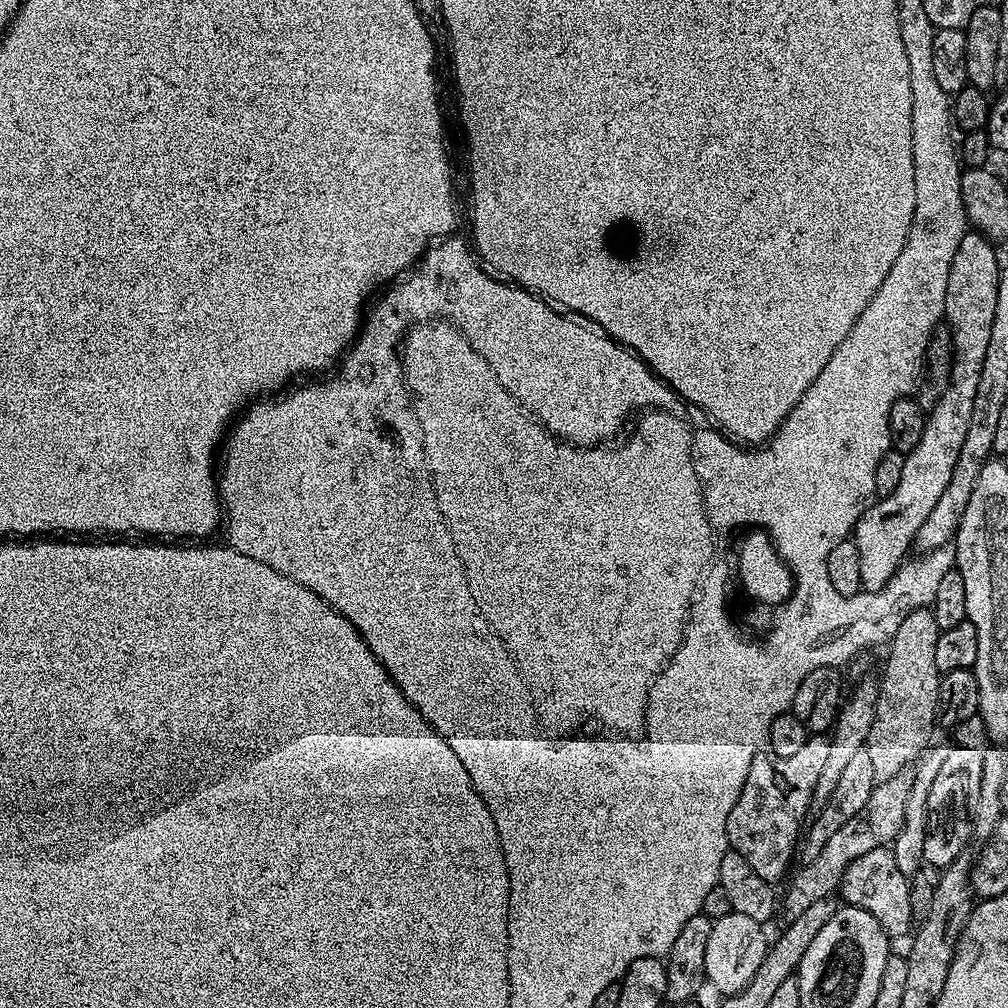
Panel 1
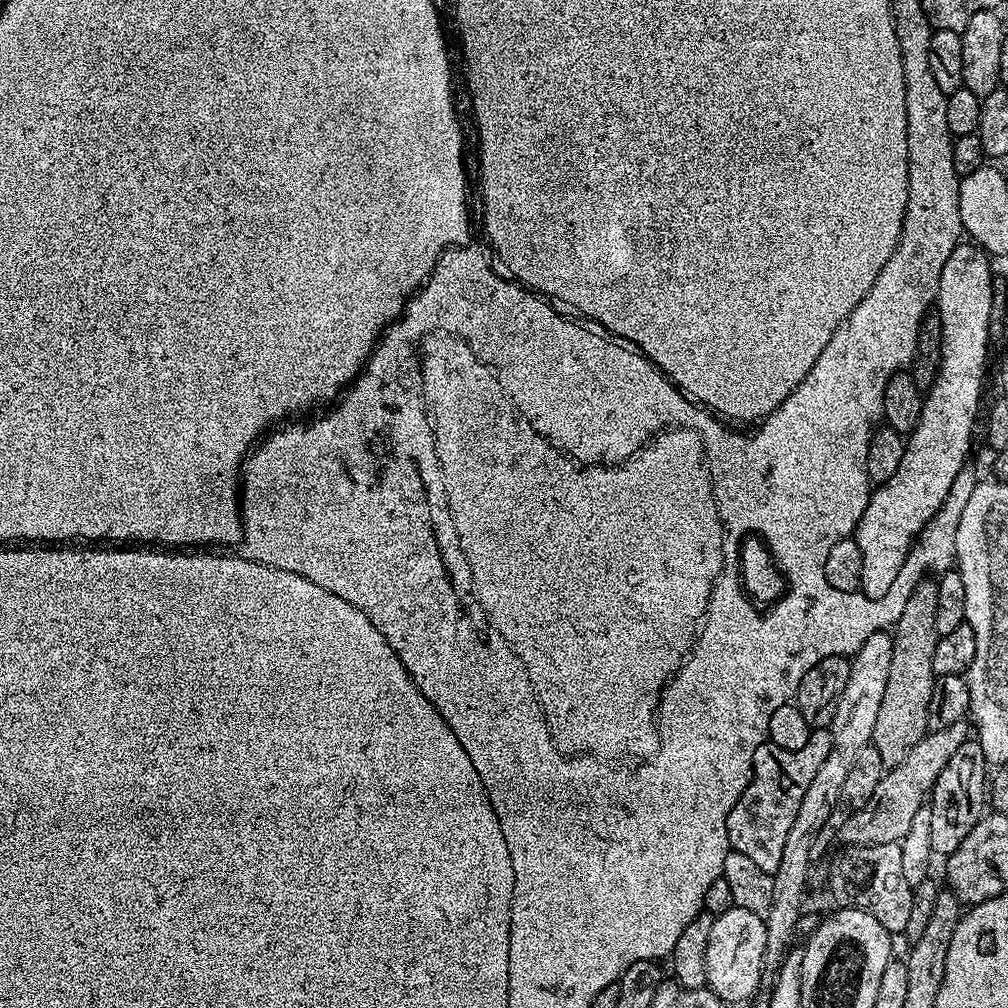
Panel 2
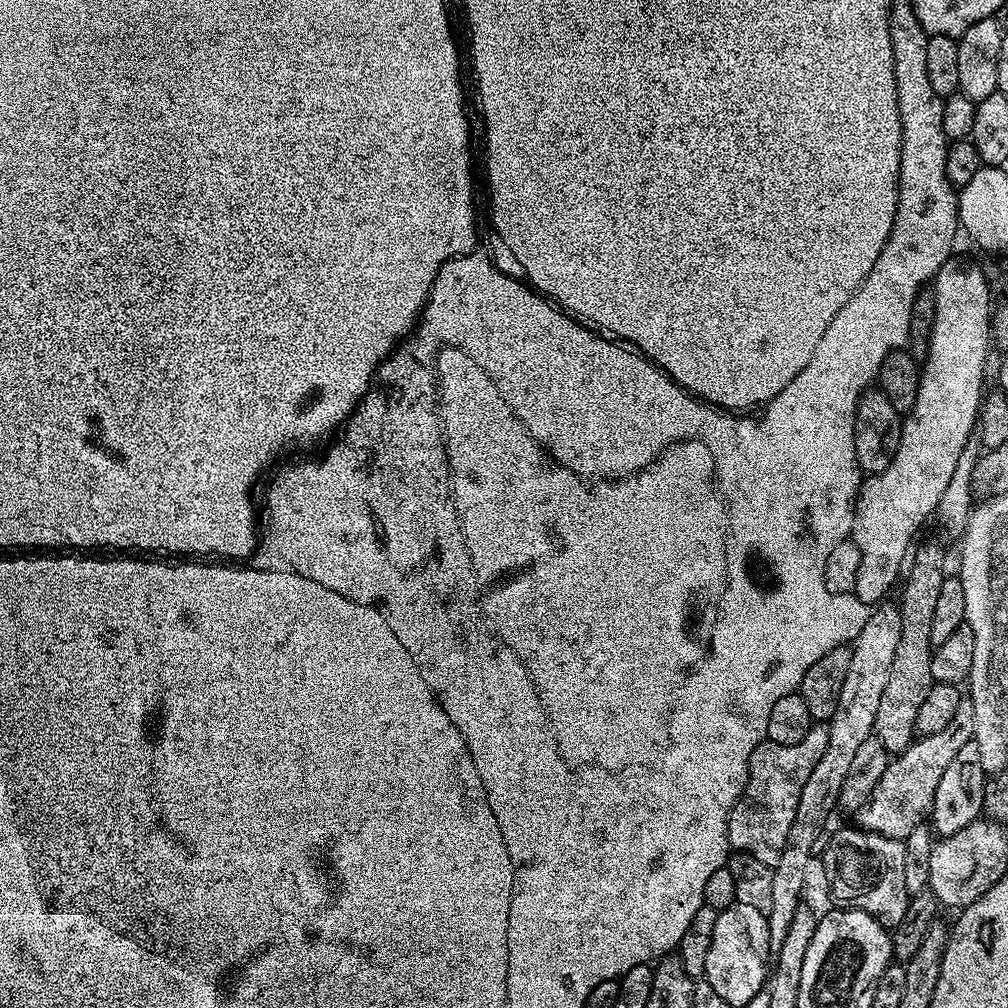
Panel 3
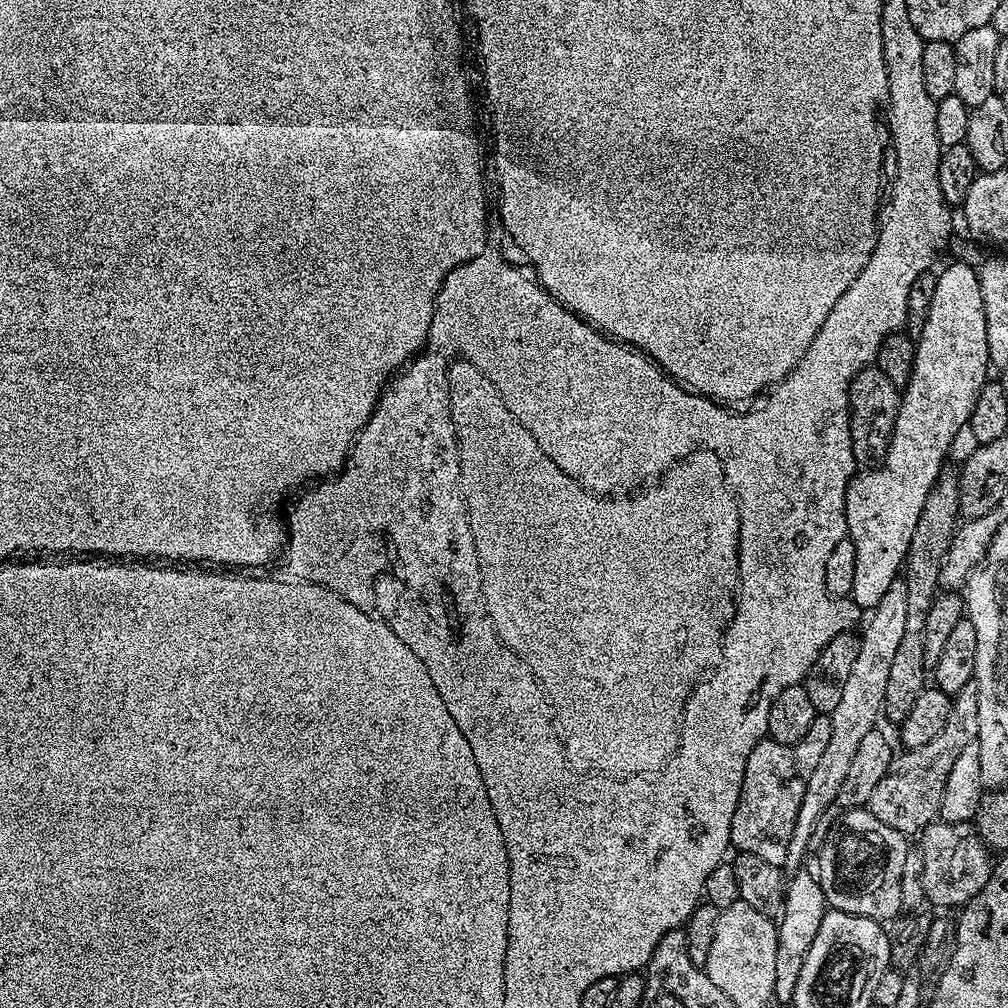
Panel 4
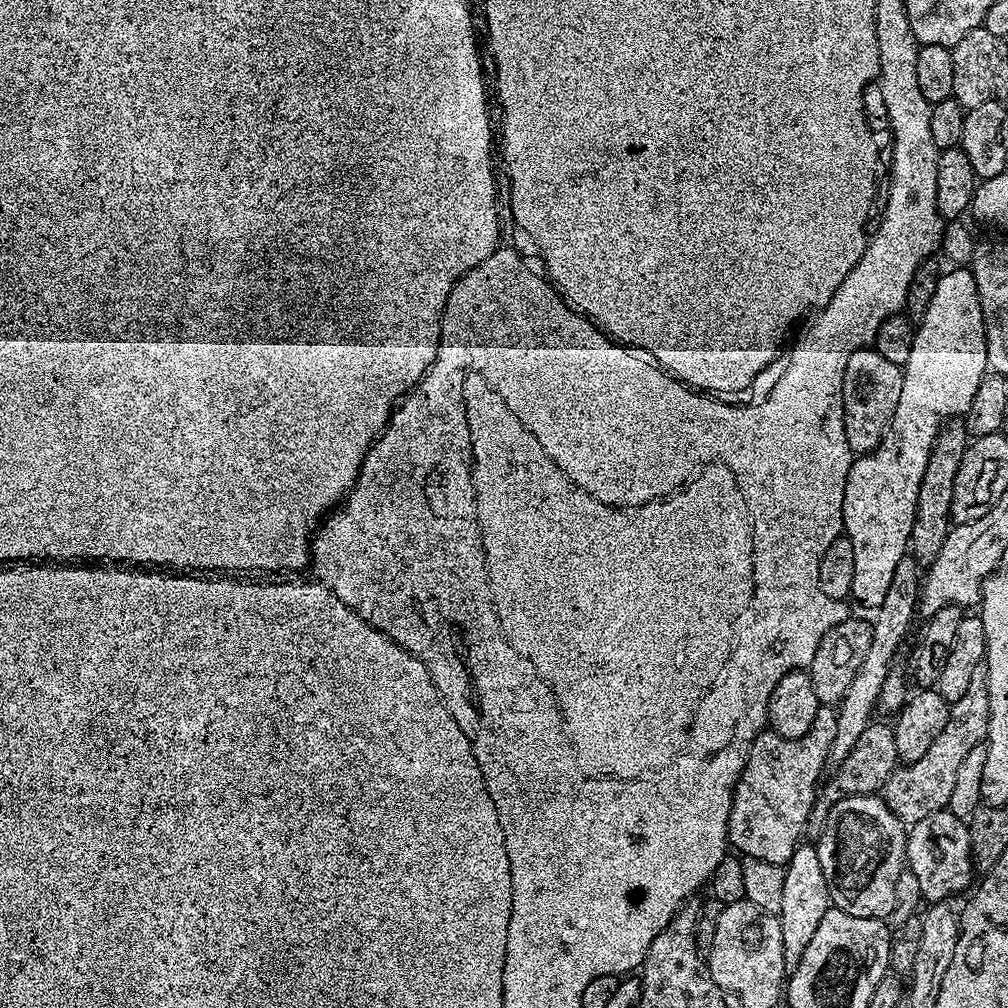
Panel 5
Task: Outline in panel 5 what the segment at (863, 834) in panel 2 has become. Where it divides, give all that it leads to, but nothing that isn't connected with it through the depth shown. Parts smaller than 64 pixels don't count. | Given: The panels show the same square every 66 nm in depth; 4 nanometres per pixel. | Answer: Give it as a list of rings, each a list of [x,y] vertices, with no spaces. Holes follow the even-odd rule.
[[[983,667],[974,670],[974,679],[970,681],[970,690],[950,705],[950,718],[946,730],[934,738],[930,750],[913,764],[901,763],[896,771],[890,774],[882,789],[882,799],[888,809],[906,826],[922,822],[935,812],[945,811],[950,802],[950,793],[954,790],[954,781],[958,778],[958,769],[966,759],[966,754],[974,746],[984,744],[988,738],[990,722],[990,698],[988,697],[988,678]]]

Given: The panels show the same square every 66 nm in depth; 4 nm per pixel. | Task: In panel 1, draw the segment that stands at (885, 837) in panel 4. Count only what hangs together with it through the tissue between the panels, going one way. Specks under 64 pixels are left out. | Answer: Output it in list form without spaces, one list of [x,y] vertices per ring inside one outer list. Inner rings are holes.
[[[891,847],[879,848],[870,850],[870,854],[854,858],[850,866],[846,866],[840,879],[838,896],[845,905],[866,910],[866,914],[873,916],[878,926],[882,926],[882,930],[888,933],[889,937],[907,937],[914,928],[909,883],[909,877],[904,876],[902,870],[898,870],[898,862],[894,862]]]

